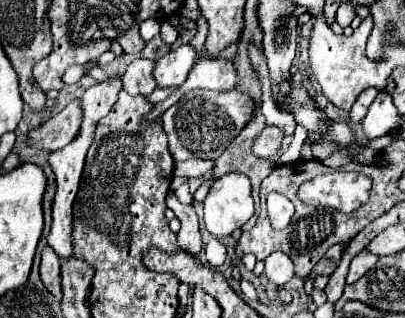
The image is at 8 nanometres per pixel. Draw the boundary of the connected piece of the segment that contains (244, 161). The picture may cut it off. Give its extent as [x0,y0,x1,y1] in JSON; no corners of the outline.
[212,107,272,201]

